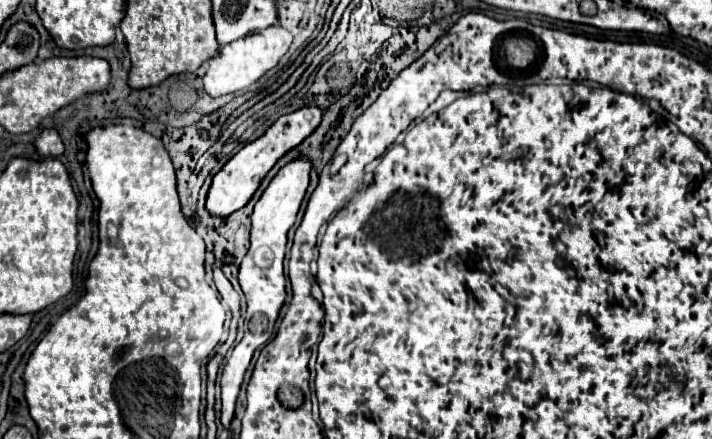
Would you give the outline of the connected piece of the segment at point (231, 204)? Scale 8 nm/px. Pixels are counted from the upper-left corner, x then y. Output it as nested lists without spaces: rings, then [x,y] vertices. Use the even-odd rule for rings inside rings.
[[[301,108],[297,112],[291,112],[287,116],[281,116],[261,138],[257,138],[255,142],[247,144],[243,150],[239,150],[215,176],[213,176],[213,184],[209,188],[207,194],[207,212],[211,216],[229,216],[233,212],[237,212],[239,208],[243,208],[251,196],[255,194],[255,190],[259,188],[261,180],[265,178],[265,174],[273,168],[273,164],[291,148],[295,148],[297,144],[301,144],[317,126],[321,120],[321,110],[319,108]]]

